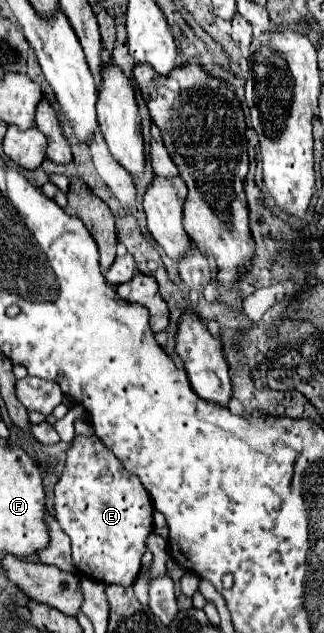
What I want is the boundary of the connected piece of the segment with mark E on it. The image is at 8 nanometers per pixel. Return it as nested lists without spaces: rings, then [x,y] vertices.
[[[75,434],[71,448],[67,450],[65,470],[55,486],[55,518],[73,544],[73,562],[81,576],[93,578],[105,584],[131,586],[141,570],[141,556],[147,552],[147,538],[153,532],[153,504],[149,492],[143,488],[137,476],[131,476],[119,460],[107,450],[97,436]]]

